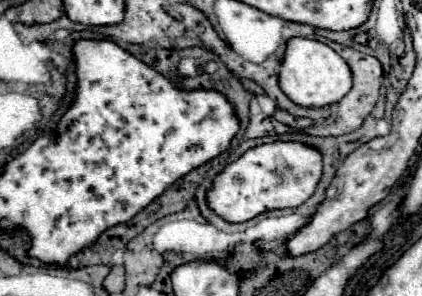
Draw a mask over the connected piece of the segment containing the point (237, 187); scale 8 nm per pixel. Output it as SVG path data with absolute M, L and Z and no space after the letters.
M270 142L250 148L238 160L228 164L222 174L216 176L212 190L208 192L210 208L226 222L246 222L254 216L278 210L296 208L304 204L316 190L322 178L322 154L302 142Z

